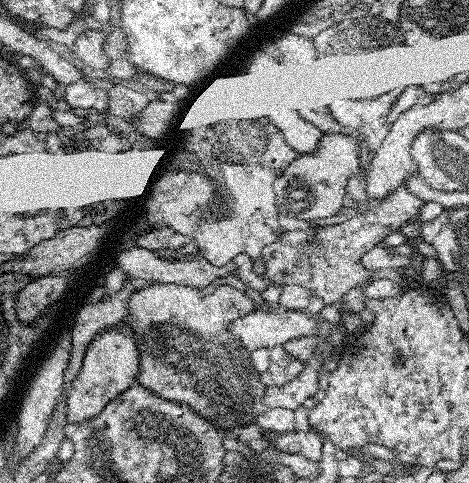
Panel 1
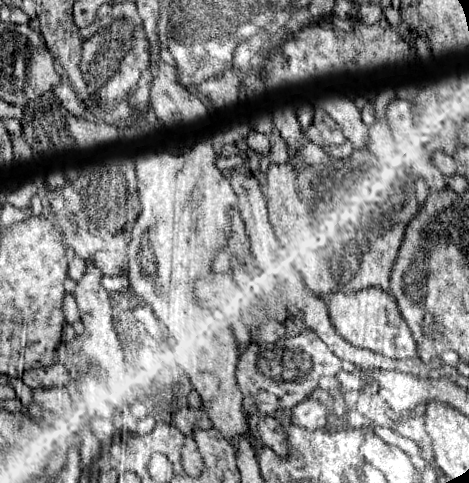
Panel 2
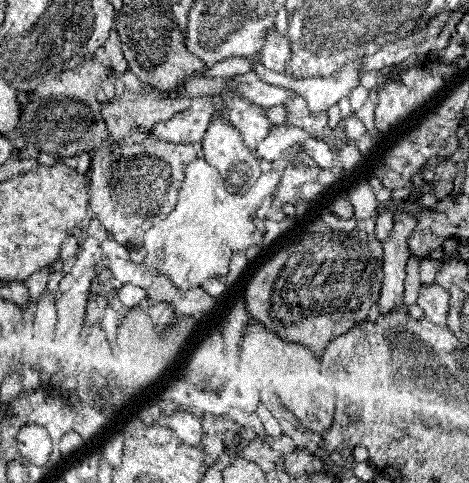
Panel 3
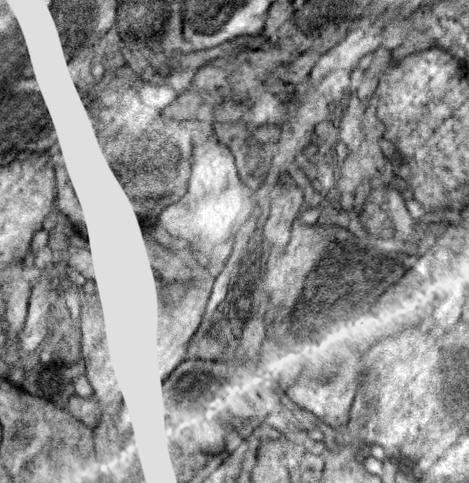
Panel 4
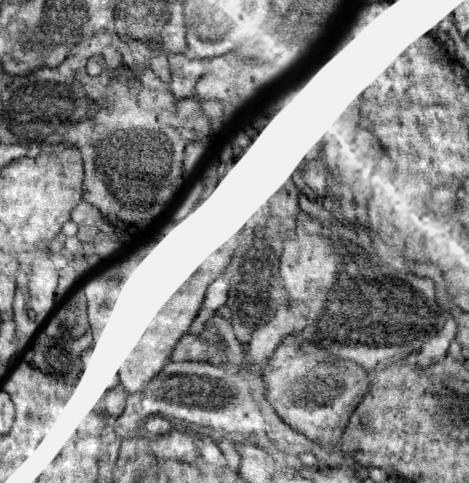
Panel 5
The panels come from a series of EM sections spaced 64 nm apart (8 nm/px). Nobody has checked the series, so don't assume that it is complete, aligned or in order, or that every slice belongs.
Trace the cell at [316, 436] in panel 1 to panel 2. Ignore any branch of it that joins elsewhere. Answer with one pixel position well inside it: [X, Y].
[401, 116]

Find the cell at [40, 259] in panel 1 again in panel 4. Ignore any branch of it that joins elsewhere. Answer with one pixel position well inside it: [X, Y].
[162, 321]

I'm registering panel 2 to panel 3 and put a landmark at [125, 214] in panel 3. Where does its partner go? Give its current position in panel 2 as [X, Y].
[99, 237]

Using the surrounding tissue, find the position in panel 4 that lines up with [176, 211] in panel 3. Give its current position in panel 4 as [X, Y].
[189, 193]

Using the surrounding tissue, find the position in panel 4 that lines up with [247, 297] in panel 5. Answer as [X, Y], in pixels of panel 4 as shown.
[240, 290]

